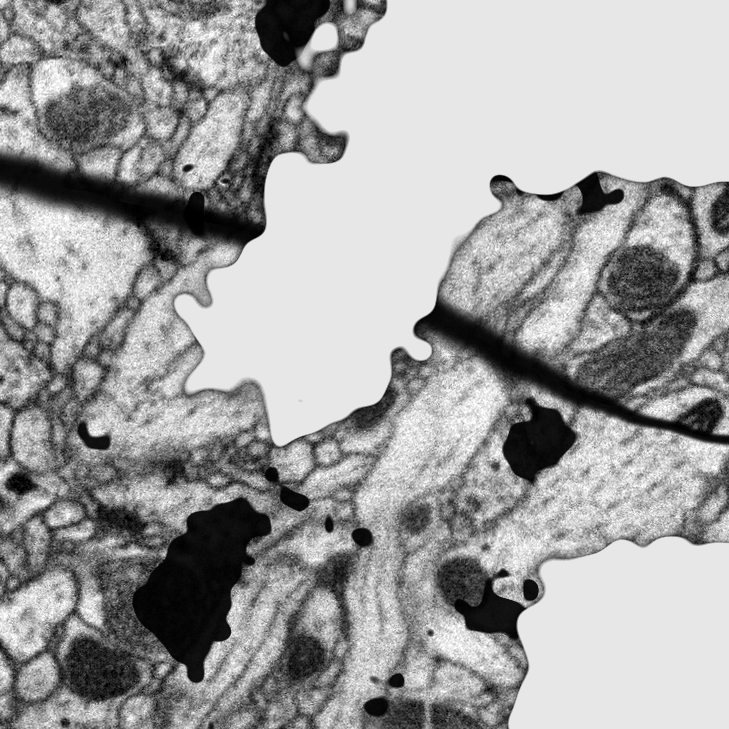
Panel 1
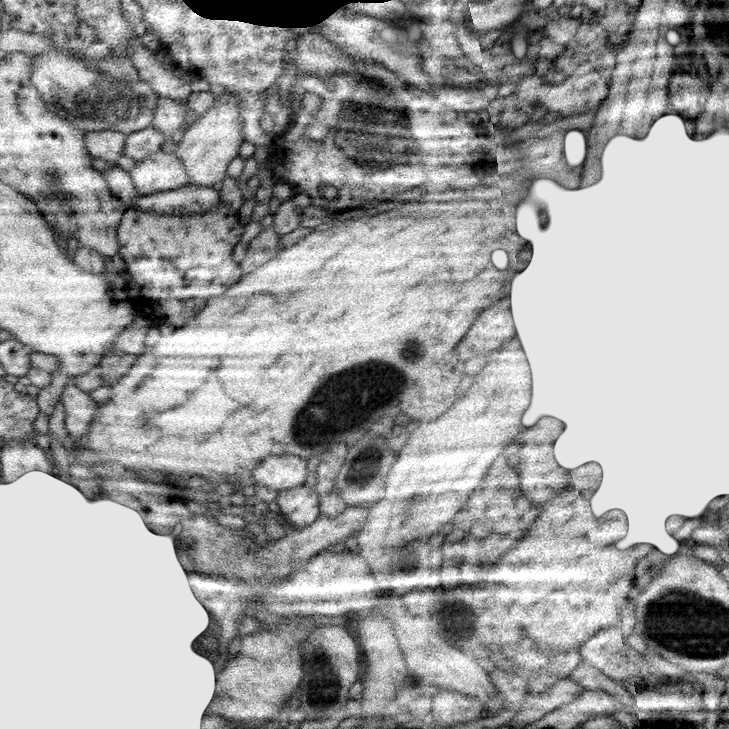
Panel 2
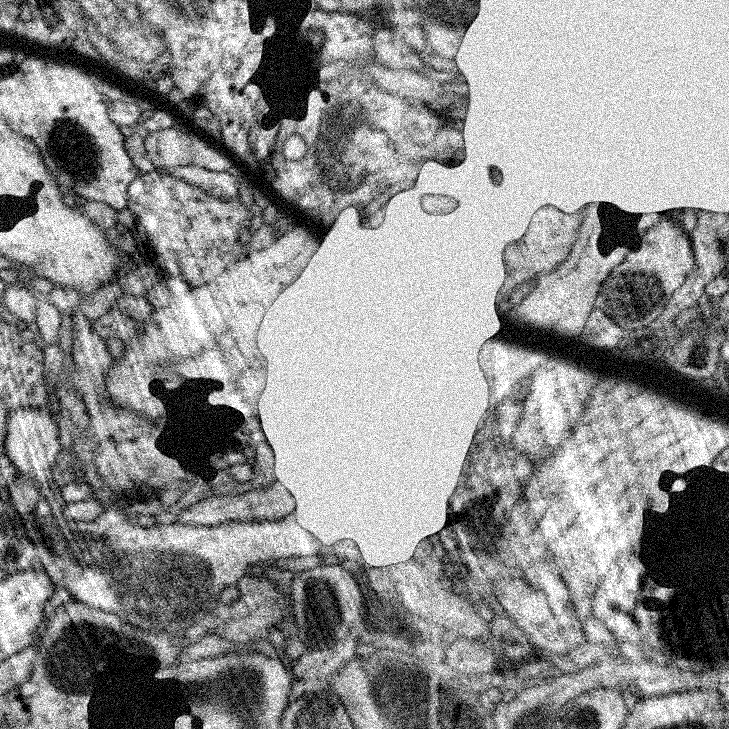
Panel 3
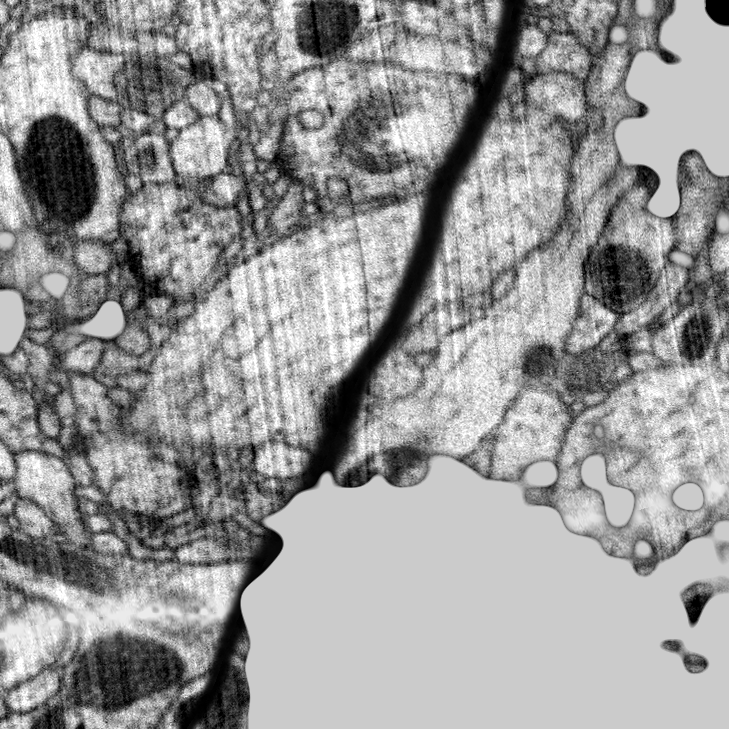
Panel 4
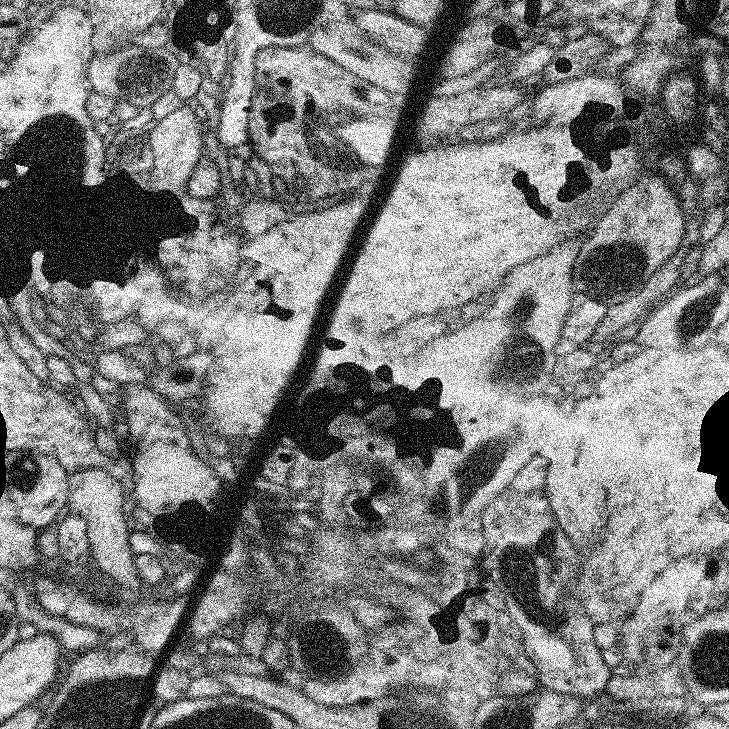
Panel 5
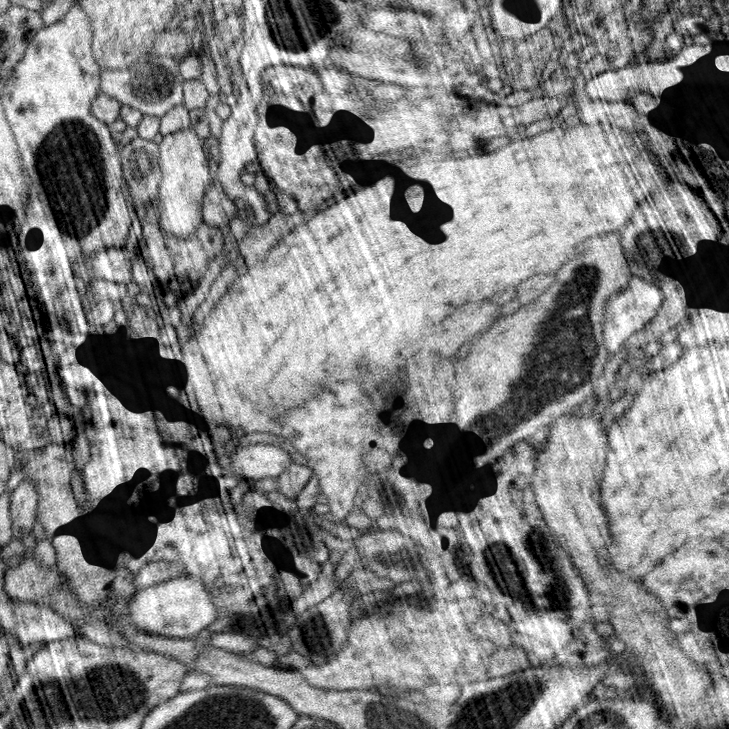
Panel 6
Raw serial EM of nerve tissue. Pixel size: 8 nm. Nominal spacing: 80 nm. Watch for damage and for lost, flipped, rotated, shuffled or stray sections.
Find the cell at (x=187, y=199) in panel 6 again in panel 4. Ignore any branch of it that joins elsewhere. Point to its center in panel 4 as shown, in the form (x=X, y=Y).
(x=199, y=154)

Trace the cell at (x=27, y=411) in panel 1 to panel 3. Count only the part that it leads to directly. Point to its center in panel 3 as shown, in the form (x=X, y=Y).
(x=30, y=437)

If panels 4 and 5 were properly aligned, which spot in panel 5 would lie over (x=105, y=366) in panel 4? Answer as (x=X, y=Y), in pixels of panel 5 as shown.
(x=149, y=371)

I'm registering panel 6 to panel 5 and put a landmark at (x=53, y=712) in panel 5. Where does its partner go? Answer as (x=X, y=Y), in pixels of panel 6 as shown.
(x=14, y=705)

